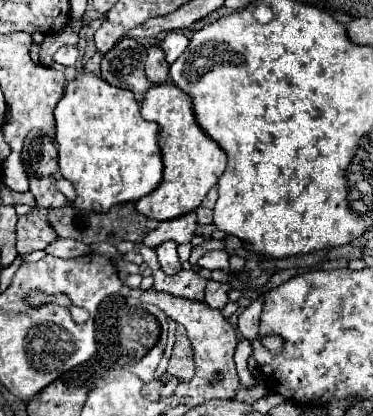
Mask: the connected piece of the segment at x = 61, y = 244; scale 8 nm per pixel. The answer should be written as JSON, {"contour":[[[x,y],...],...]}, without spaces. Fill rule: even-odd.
{"contour":[[[56,239],[54,245],[44,249],[48,255],[54,257],[62,257],[62,259],[74,259],[74,257],[82,257],[90,253],[90,245],[76,241],[76,239]]]}

